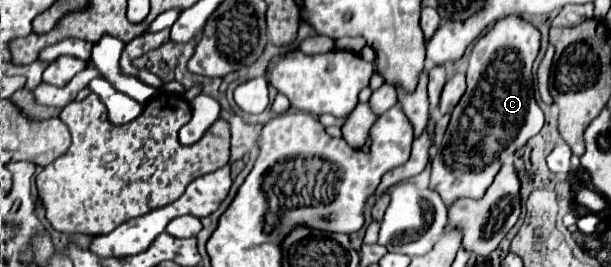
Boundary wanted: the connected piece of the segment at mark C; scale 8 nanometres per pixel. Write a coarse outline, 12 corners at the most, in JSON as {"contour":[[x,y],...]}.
{"contour":[[519,16],[483,34],[431,166],[449,206],[481,198],[543,128]]}

